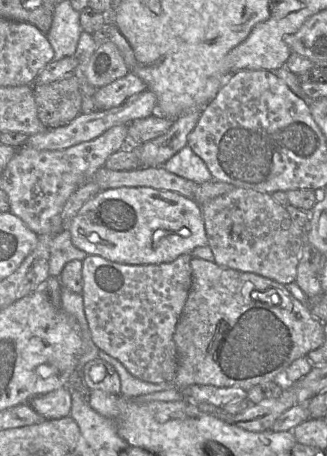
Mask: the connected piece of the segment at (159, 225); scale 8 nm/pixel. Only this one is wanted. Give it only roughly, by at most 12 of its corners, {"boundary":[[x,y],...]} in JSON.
{"boundary":[[102,190],[66,228],[88,255],[170,263],[208,245],[201,206]]}

